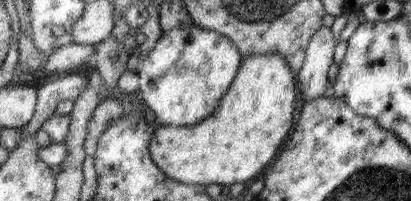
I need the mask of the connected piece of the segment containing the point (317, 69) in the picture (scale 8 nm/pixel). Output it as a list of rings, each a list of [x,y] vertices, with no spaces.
[[[331,28],[319,29],[308,43],[306,62],[298,71],[298,88],[301,91],[301,104],[322,98],[328,84],[328,70],[332,66],[334,47],[337,40]]]

